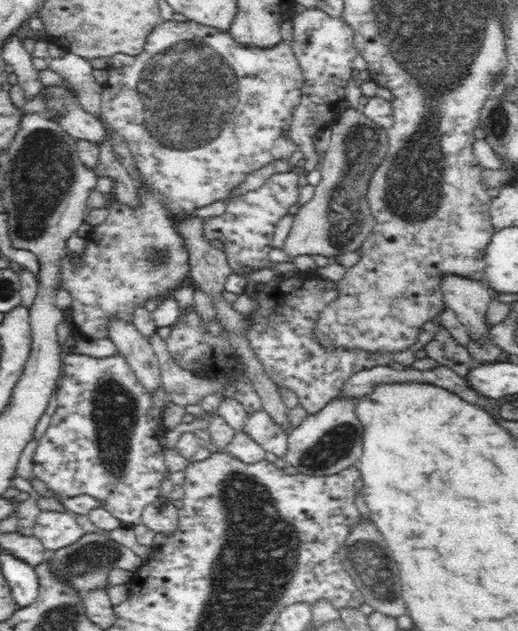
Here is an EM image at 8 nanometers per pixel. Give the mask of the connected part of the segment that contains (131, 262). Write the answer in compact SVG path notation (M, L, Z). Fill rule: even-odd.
M162 20L161 23L151 31L147 37L145 49L141 57L141 65L147 63L149 57L165 51L167 47L179 43L179 41L189 41L189 39L201 39L209 47L213 47L219 55L227 59L231 69L235 71L239 79L239 105L233 111L233 121L225 125L221 131L219 139L197 147L189 151L175 151L167 149L153 143L153 139L147 137L145 123L143 123L143 109L137 103L137 81L143 71L143 67L137 65L137 57L129 57L125 54L113 54L108 57L107 73L108 79L103 84L101 94L102 115L101 119L115 128L117 134L127 142L128 148L133 154L133 161L137 164L137 170L141 174L140 185L140 207L132 210L126 204L122 204L116 199L112 199L108 207L108 216L103 223L94 226L88 233L91 249L95 247L97 255L89 255L89 251L81 255L71 255L68 253L61 259L61 289L66 291L66 295L71 296L69 307L73 309L72 320L79 329L79 335L84 339L98 340L107 337L108 321L111 318L132 323L133 310L135 306L143 306L147 299L159 299L168 297L179 284L188 281L189 264L187 246L182 237L176 232L176 225L185 216L195 216L193 211L206 205L211 205L215 201L227 200L232 197L230 191L245 181L245 177L261 167L265 167L277 159L288 159L289 153L297 151L298 146L289 140L288 132L293 117L293 109L296 109L302 98L302 87L305 83L303 72L299 67L297 58L288 42L281 41L275 47L260 49L259 47L248 47L235 41L228 31L218 31L215 27L207 27L200 23L187 20L179 22L174 20Z

